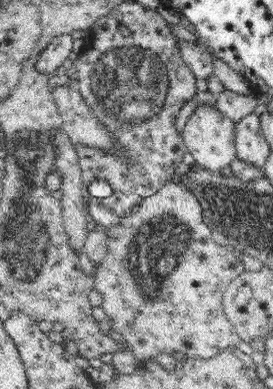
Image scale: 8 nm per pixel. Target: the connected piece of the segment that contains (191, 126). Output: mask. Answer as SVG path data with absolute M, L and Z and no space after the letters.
M207 105L198 106L191 114L182 130L182 139L186 149L193 155L194 162L211 172L219 172L237 159L234 143L236 124L219 109Z

